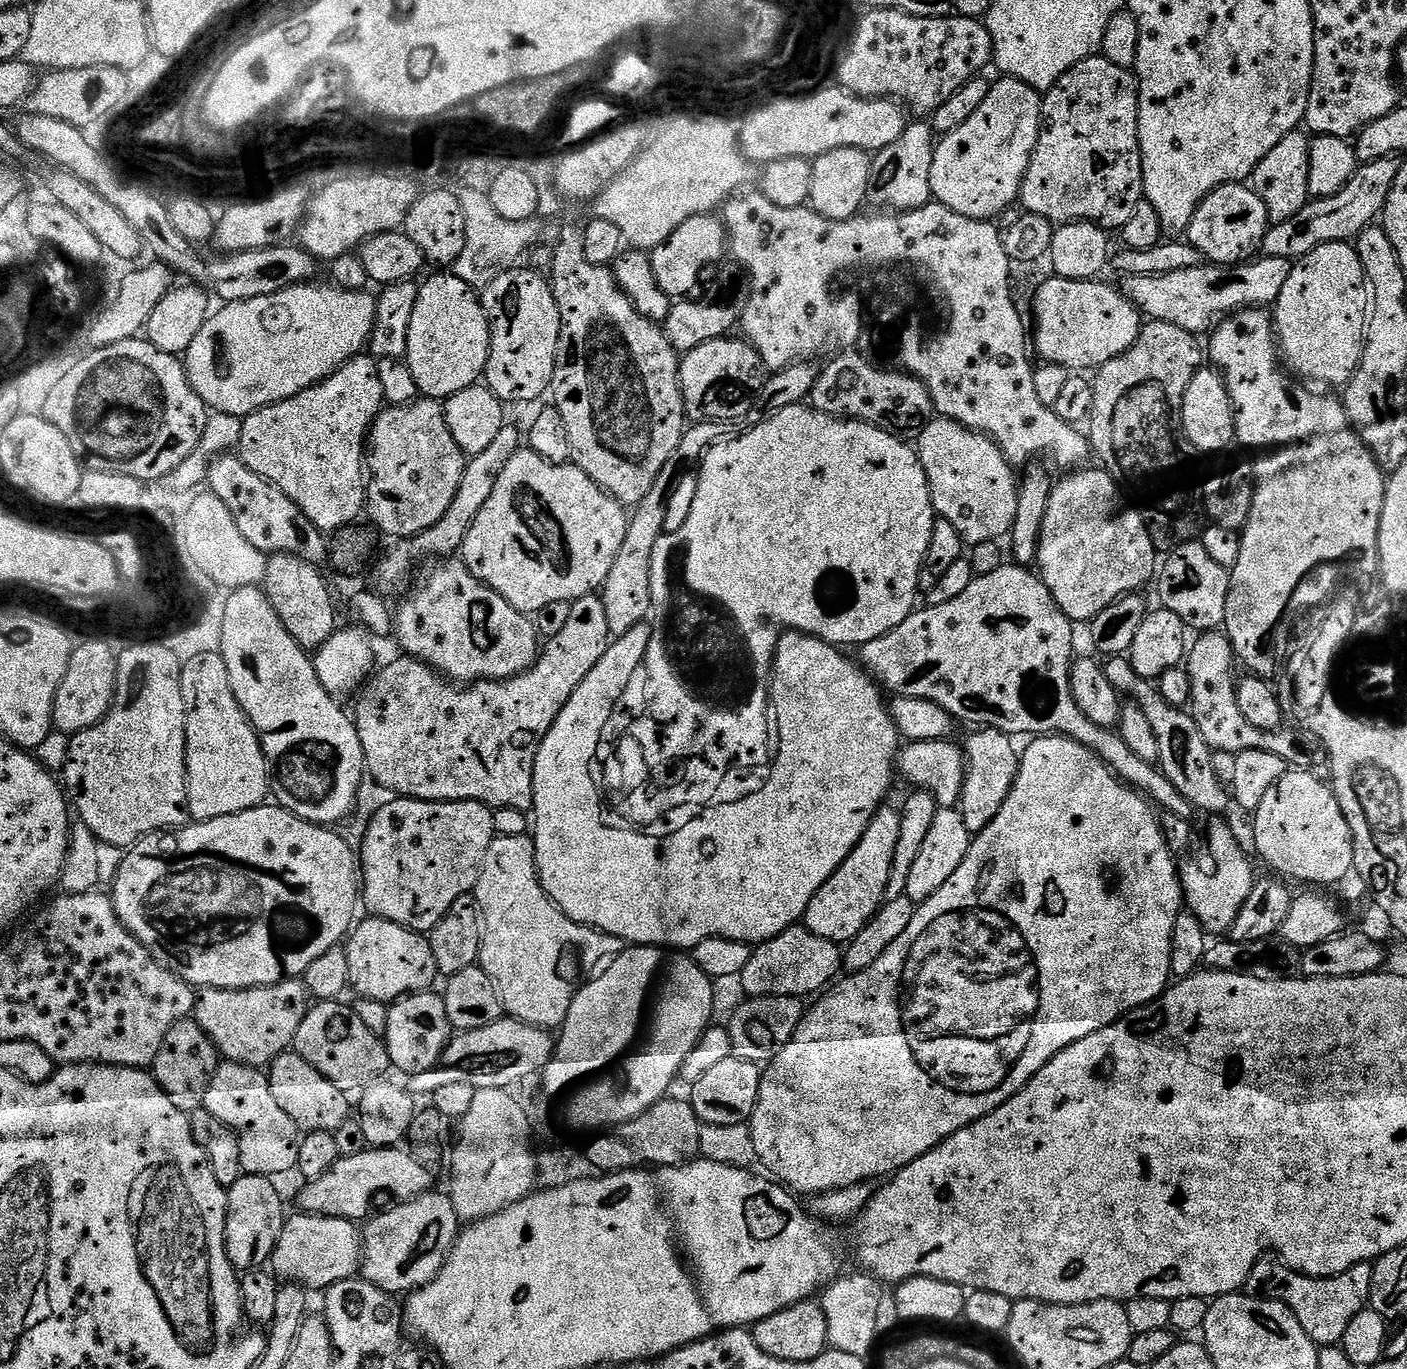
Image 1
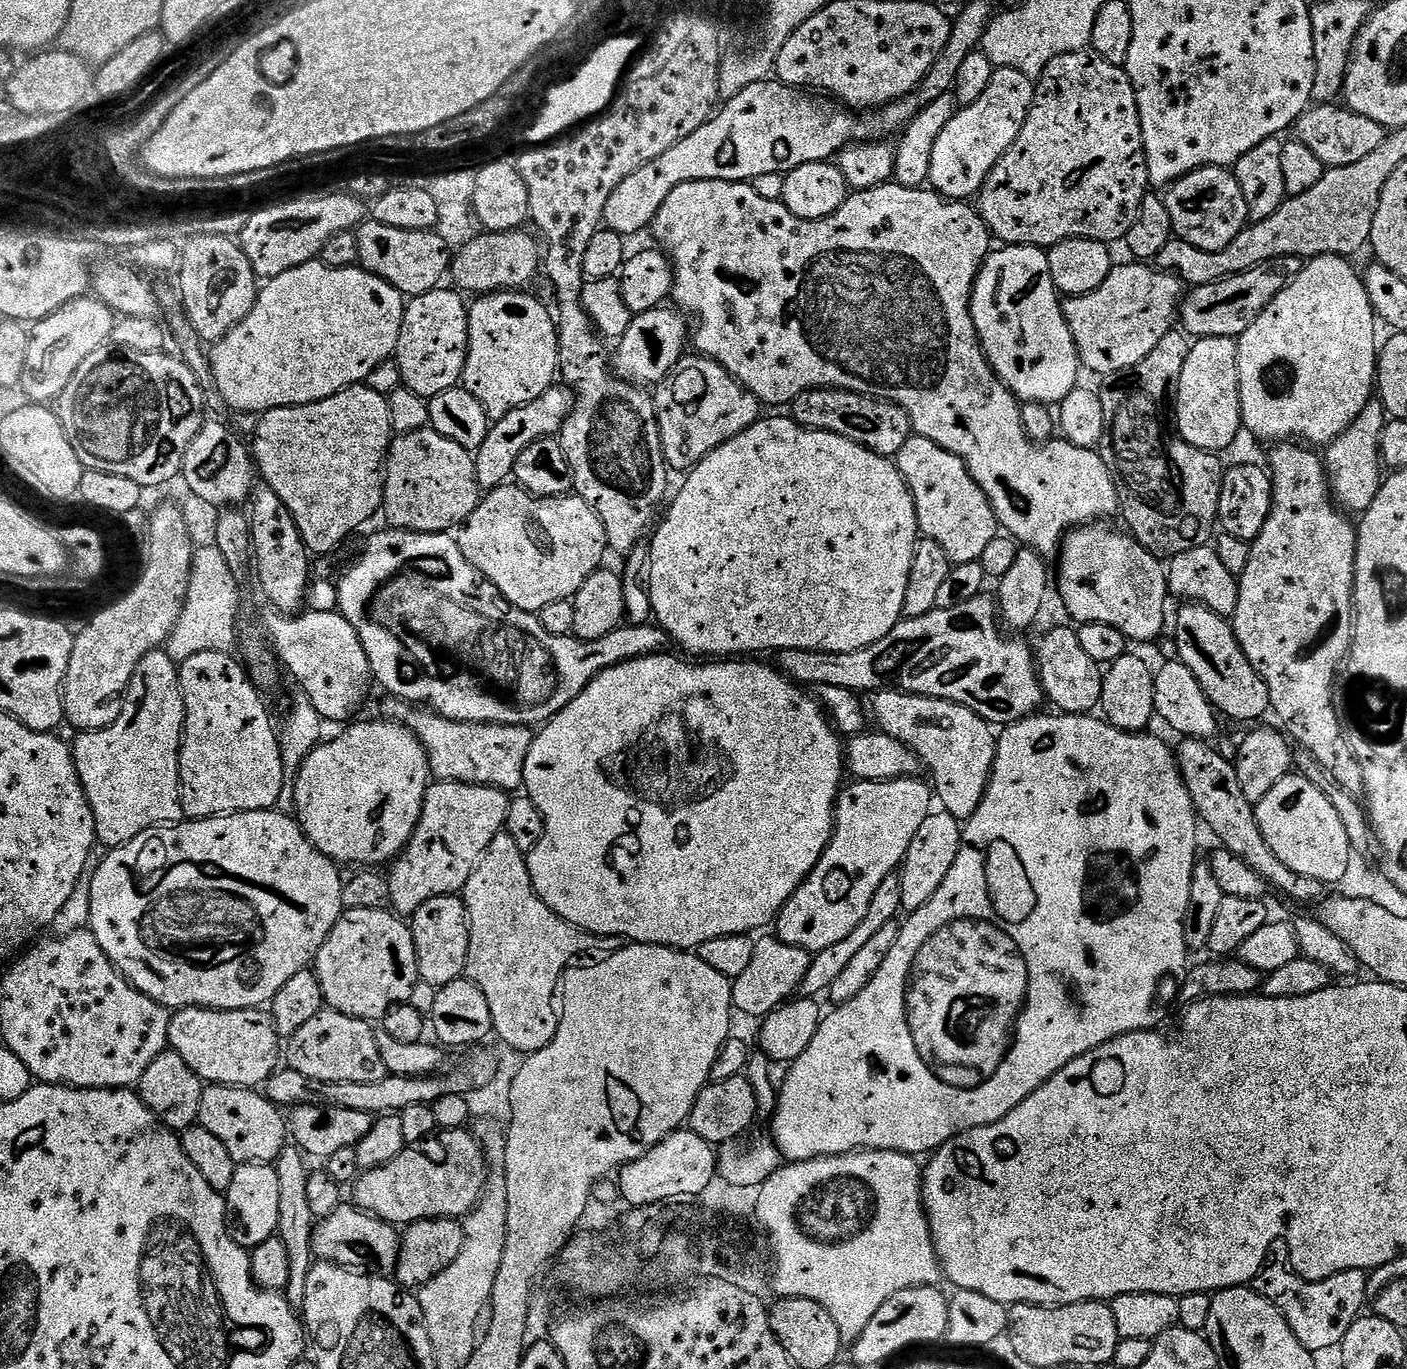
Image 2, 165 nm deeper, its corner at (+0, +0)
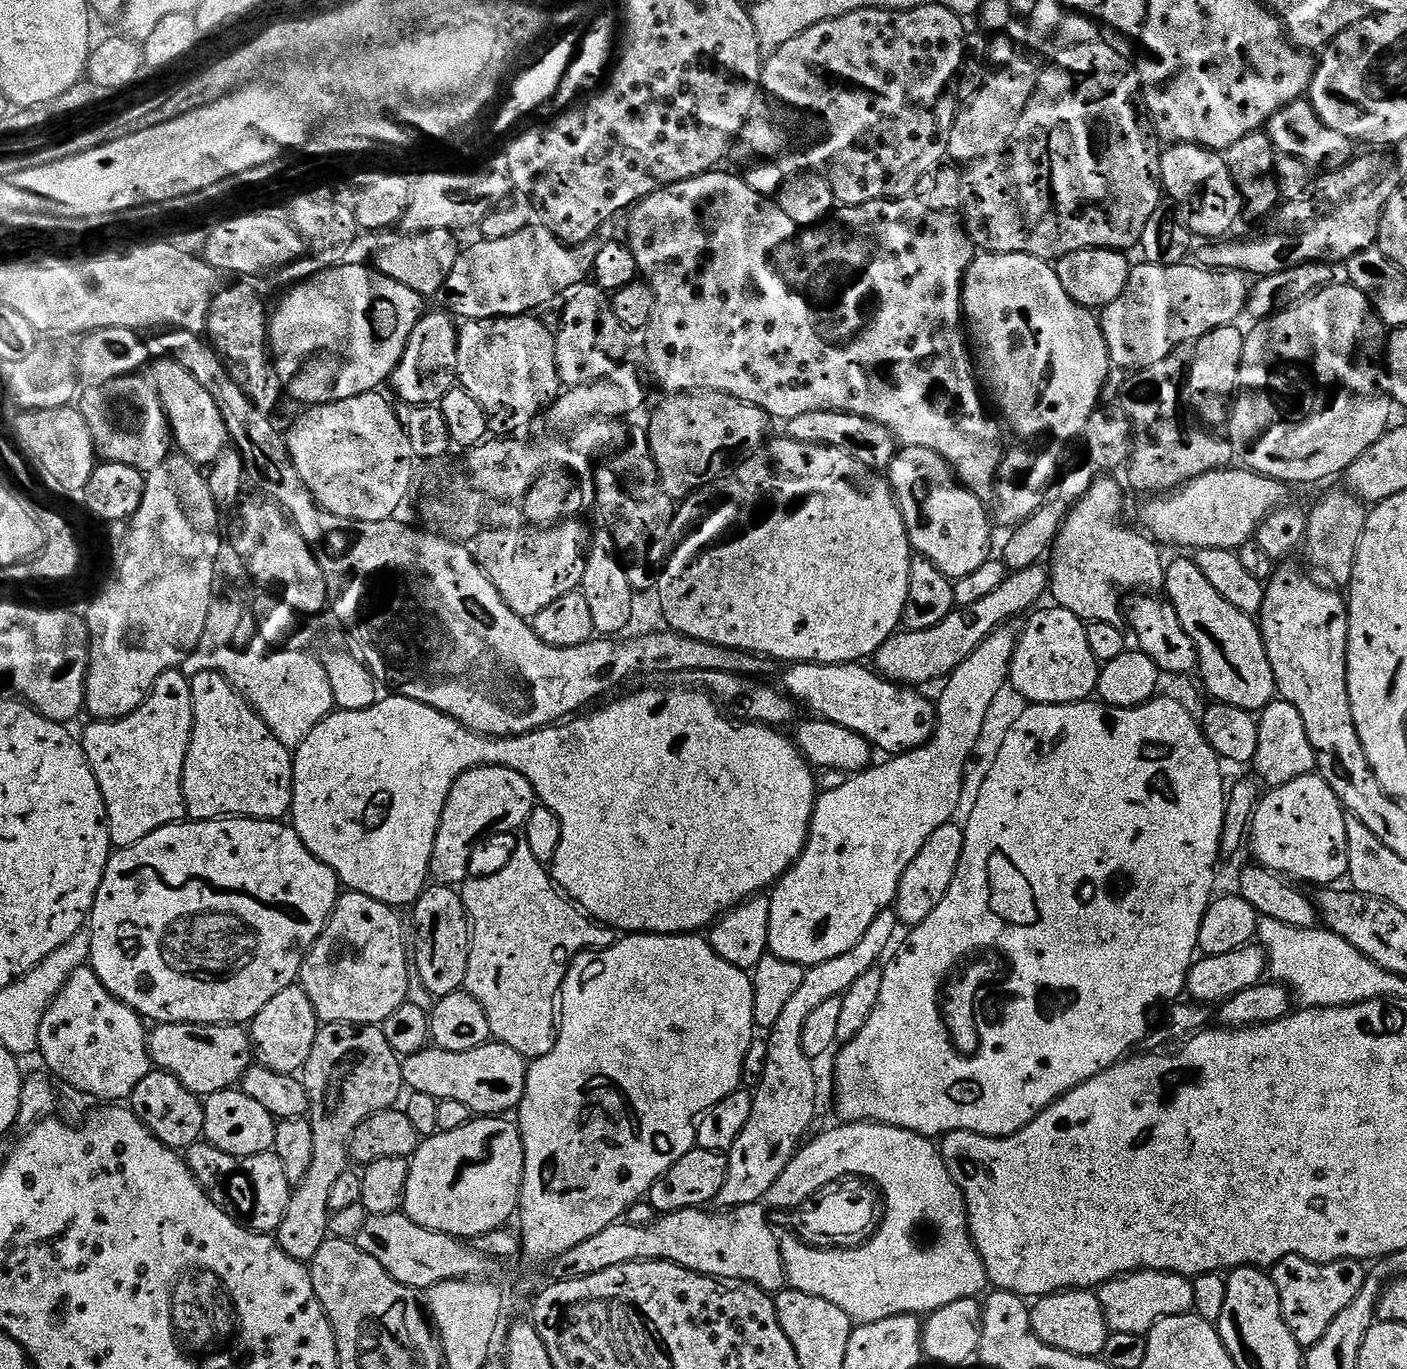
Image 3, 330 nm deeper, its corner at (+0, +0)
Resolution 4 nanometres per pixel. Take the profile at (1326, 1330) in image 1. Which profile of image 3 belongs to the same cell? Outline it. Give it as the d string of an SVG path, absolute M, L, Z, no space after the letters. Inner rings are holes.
M1287 1256L1272 1265L1270 1275L1278 1290L1282 1318L1286 1326L1290 1326L1290 1334L1294 1334L1301 1349L1307 1350L1314 1346L1314 1342L1318 1342L1318 1338L1322 1338L1322 1334L1326 1334L1326 1330L1330 1330L1330 1322L1334 1322L1334 1318L1338 1318L1338 1314L1342 1314L1342 1310L1346 1310L1346 1306L1350 1306L1354 1298L1358 1298L1358 1290L1362 1290L1364 1285L1366 1268L1358 1260L1335 1260L1329 1264L1315 1264L1301 1256Z

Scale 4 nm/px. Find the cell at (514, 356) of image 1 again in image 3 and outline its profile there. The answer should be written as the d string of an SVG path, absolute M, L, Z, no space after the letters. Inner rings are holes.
M530 314L489 320L465 320L458 328L456 379L482 406L488 431L496 438L512 438L560 395L554 332Z

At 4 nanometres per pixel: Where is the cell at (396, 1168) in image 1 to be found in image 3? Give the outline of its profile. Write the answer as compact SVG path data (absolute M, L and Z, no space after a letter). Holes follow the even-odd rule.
M482 1116L466 1122L466 1126L458 1126L458 1130L449 1132L437 1132L435 1136L421 1139L418 1150L408 1160L408 1177L406 1178L406 1190L402 1201L402 1211L410 1218L410 1222L418 1222L431 1232L439 1232L441 1236L454 1236L457 1238L471 1238L481 1236L490 1230L498 1230L509 1223L508 1219L517 1215L520 1207L520 1191L522 1190L522 1174L524 1173L524 1147L522 1146L522 1134L520 1125L515 1119L501 1118L499 1116Z

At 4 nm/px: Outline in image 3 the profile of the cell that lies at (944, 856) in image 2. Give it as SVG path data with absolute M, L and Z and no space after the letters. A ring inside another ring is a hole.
M953 822L944 824L918 850L918 858L910 862L906 874L902 874L902 882L898 886L898 894L894 911L897 921L901 925L905 924L905 929L911 930L917 928L926 918L930 918L930 913L934 911L934 906L946 898L946 890L950 890L950 882L954 882L954 874L958 870L958 862L962 858L964 849L964 830L959 823Z

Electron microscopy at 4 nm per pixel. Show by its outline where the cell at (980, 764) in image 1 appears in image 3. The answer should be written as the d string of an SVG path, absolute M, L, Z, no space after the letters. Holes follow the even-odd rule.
M863 663L792 664L784 676L783 691L805 709L813 708L817 717L846 726L862 734L869 744L884 754L912 752L932 738L936 724L936 706L912 686L893 684Z

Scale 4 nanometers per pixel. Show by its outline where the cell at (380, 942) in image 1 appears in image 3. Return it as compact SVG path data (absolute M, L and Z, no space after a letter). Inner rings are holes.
M351 890L345 891L343 895L341 895L340 899L336 902L336 908L332 912L332 917L328 919L328 925L322 930L322 934L316 941L314 942L314 946L308 951L308 955L304 957L304 964L300 967L300 975L298 977L298 983L300 987L306 990L306 994L310 998L310 1002L314 1006L314 1010L316 1011L317 1021L323 1022L324 1024L374 1024L377 1026L383 1025L383 1022L386 1018L390 1018L390 1014L394 1014L394 1010L398 1010L398 1006L402 1006L409 999L408 996L408 972L410 976L410 948L404 945L404 924L400 921L401 913L397 911L397 909L391 908L388 904L383 904L382 902L378 902L374 898L366 898L366 894L358 894L357 892L353 892Z

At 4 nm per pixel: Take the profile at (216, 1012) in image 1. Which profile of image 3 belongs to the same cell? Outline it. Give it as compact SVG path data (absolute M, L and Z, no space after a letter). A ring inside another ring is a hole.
M156 1024L148 1034L148 1053L159 1071L174 1074L186 1090L201 1098L227 1092L239 1085L248 1067L254 1063L252 1037L239 1024Z

